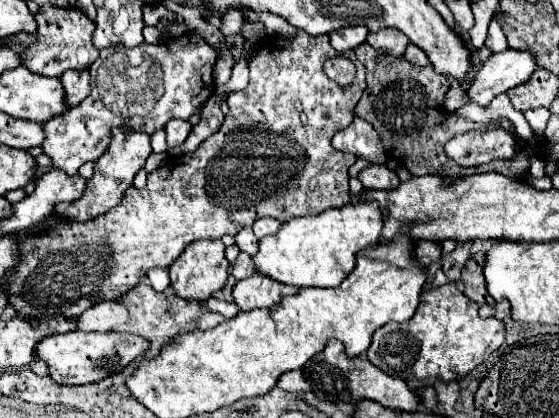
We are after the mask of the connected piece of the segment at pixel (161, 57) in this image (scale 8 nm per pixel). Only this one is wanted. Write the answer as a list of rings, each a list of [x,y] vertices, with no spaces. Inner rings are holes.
[[[185,33],[181,37],[171,37],[171,39],[161,39],[155,45],[141,43],[133,49],[125,49],[123,45],[117,47],[107,47],[101,51],[99,59],[89,67],[91,75],[91,95],[75,109],[65,111],[63,115],[57,115],[49,119],[43,129],[45,129],[45,141],[41,145],[43,153],[49,157],[53,169],[61,169],[67,175],[75,175],[77,169],[83,163],[97,161],[99,155],[109,145],[111,129],[113,127],[131,127],[135,131],[143,131],[147,135],[153,135],[157,129],[165,127],[167,121],[171,119],[189,119],[201,103],[205,103],[213,95],[215,85],[212,77],[213,66],[217,61],[217,51],[199,35],[195,33]],[[157,61],[161,67],[161,81],[157,81]]]

